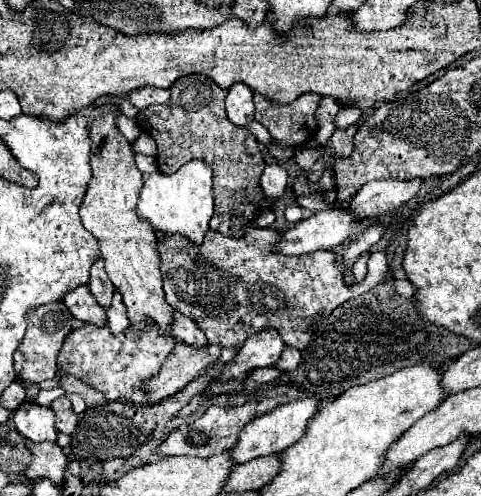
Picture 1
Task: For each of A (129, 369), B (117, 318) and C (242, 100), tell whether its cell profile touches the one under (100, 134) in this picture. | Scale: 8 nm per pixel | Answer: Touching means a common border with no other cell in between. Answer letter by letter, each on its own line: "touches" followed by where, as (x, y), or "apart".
A: touches (159, 329)
B: touches (124, 304)
C: apart

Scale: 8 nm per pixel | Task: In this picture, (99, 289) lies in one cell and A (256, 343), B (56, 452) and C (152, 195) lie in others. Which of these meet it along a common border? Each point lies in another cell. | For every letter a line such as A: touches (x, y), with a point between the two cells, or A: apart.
A: apart
B: apart
C: apart

